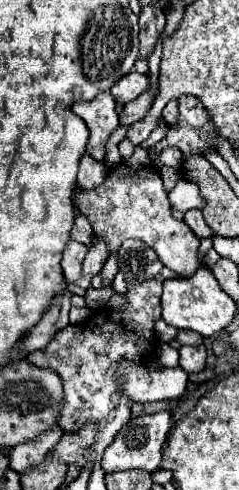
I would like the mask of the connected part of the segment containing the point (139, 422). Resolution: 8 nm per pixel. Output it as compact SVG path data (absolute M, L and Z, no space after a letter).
M159 411L153 415L143 415L135 417L125 427L115 435L113 443L105 449L101 467L105 473L115 473L115 471L129 471L129 469L145 469L149 473L157 471L161 465L161 449L167 439L167 433L171 431L171 413L169 411Z

